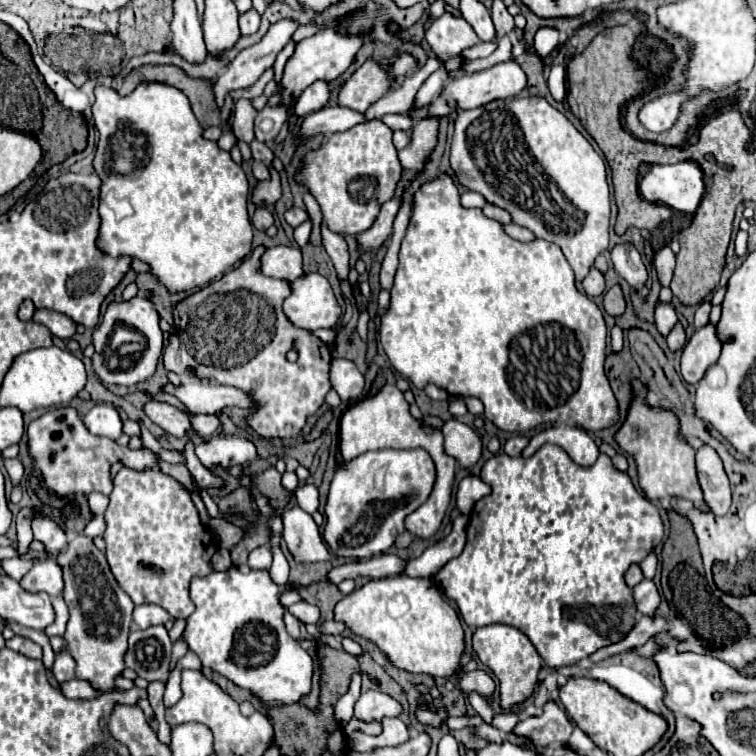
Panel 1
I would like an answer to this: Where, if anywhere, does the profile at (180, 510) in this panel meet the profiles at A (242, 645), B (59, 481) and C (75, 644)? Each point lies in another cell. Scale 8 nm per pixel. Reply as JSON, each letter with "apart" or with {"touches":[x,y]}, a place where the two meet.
{"A":{"touches":[189,592]},"B":{"touches":[140,471]},"C":{"touches":[116,581]}}

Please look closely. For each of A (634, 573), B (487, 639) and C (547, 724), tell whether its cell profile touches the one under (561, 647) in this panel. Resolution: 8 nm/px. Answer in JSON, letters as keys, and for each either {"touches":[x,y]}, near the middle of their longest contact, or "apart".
{"A":{"touches":[626,572]},"B":{"touches":[520,631]},"C":"apart"}

